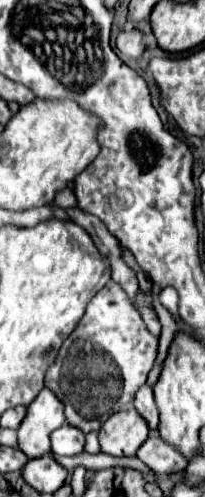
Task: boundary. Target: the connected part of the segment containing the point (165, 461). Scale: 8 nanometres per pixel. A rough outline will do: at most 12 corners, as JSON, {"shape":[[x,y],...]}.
{"shape":[[151,435],[137,457],[157,473],[187,467],[177,447]]}

